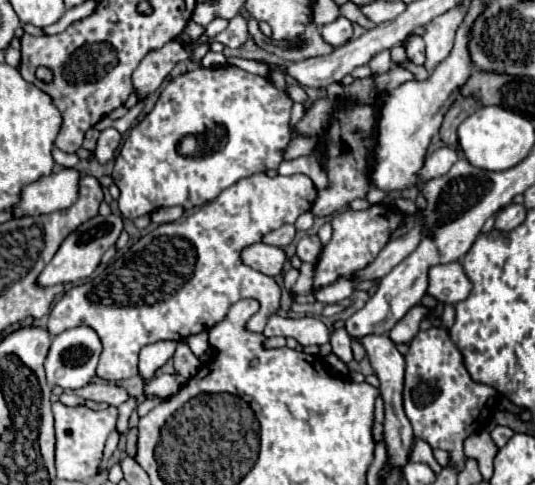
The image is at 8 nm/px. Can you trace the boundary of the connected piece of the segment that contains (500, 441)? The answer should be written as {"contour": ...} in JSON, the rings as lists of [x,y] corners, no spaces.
{"contour":[[[494,427],[490,435],[492,435],[492,439],[494,439],[494,443],[496,443],[498,447],[504,447],[504,445],[508,443],[508,439],[514,435],[514,431],[508,429],[508,427]]]}

